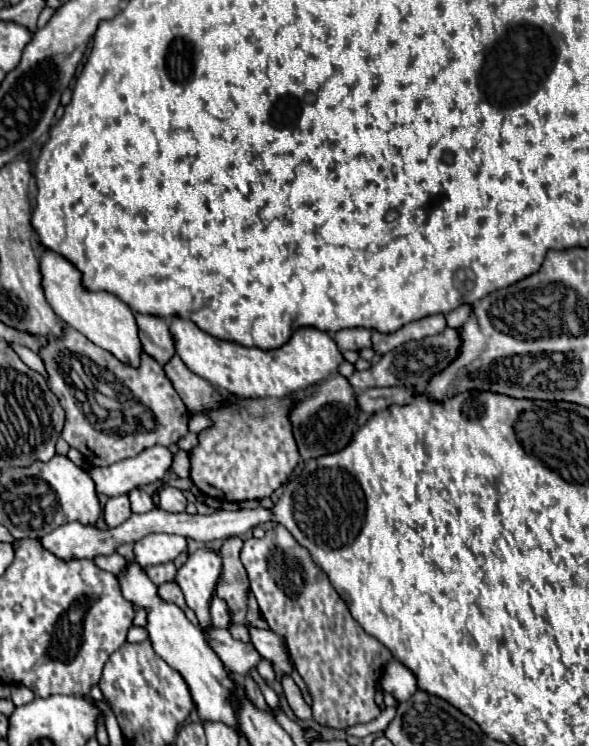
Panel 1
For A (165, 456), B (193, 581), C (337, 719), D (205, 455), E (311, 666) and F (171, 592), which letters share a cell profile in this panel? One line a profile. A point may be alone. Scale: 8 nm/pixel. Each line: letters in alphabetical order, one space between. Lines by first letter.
A
B
C E
D
F

